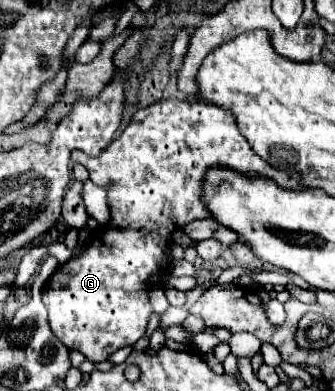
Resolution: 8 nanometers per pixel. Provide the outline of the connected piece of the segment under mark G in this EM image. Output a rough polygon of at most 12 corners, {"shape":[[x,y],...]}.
{"shape":[[137,110],[99,156],[111,218],[45,292],[53,334],[95,364],[145,336],[171,234],[211,218],[223,166],[303,188],[229,110]]}

